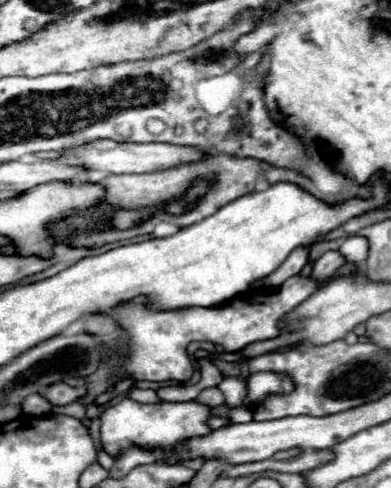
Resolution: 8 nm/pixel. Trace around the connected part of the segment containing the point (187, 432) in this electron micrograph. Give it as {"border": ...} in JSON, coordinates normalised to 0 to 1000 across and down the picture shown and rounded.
{"border":[[[315,816],[294,832],[274,836],[258,848],[258,906],[263,922],[284,934],[309,930],[335,910],[366,918],[437,918],[463,902],[494,893],[524,893],[540,885],[529,873],[535,832],[504,824],[402,824],[402,828],[355,828],[335,816]]]}

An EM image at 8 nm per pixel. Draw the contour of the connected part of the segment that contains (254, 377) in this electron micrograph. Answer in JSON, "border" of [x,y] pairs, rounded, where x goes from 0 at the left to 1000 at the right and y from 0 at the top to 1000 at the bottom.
{"border":[[[652,762],[652,766],[642,766],[632,775],[632,795],[637,795],[637,807],[632,807],[621,832],[647,832],[647,828],[678,820],[688,807],[744,803],[749,787],[724,766],[703,766],[703,762]]]}

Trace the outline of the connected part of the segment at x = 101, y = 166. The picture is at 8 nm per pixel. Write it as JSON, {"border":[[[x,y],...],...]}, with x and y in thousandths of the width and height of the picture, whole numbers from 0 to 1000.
{"border":[[[238,287],[238,295],[207,295],[207,303],[192,303],[192,320],[176,328],[187,336],[207,336],[223,348],[248,348],[248,352],[274,352],[274,357],[361,357],[361,352],[396,352],[396,348],[437,344],[463,332],[494,332],[494,328],[509,328],[514,320],[519,320],[514,307],[483,303],[483,299]]]}

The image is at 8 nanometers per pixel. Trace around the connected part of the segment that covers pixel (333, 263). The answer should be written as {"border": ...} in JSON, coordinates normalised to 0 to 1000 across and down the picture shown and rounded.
{"border":[[[841,512],[831,516],[801,545],[801,570],[821,574],[826,582],[836,582],[847,574],[847,561],[882,537],[877,520],[862,512]]]}

